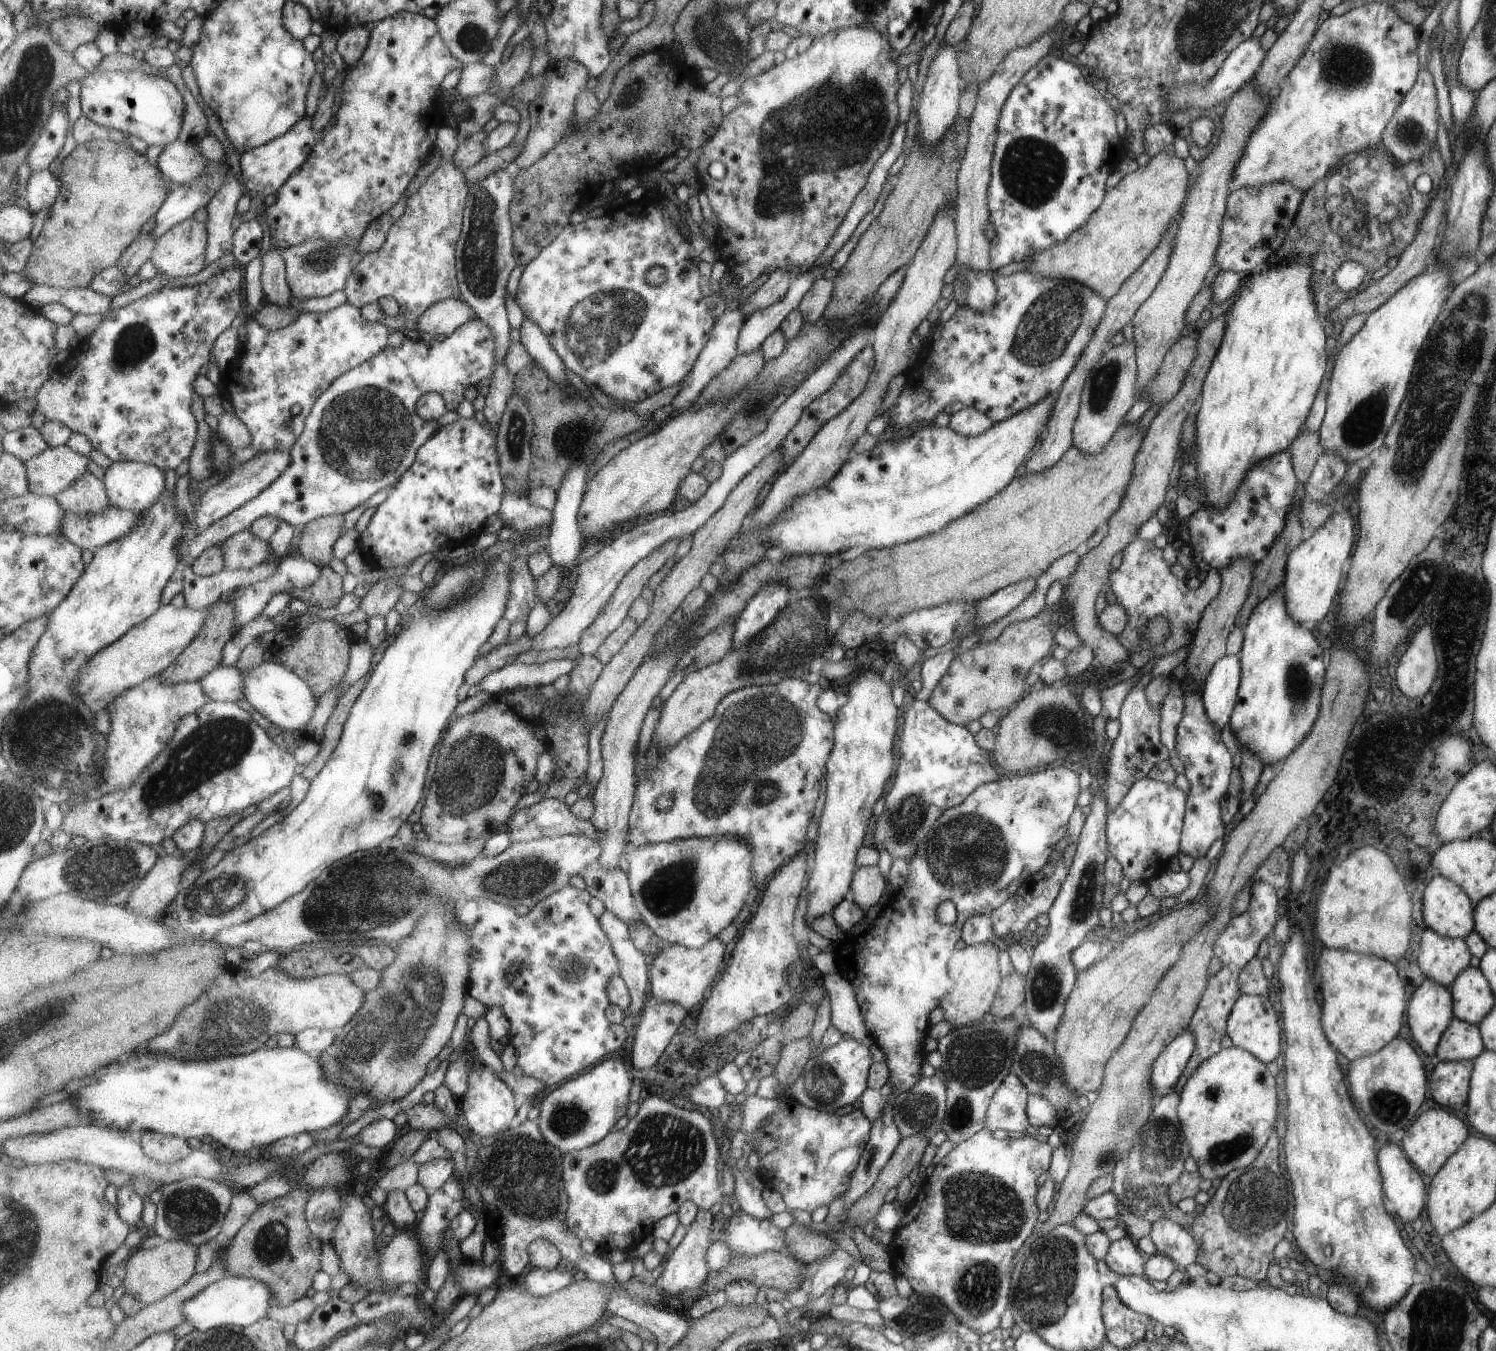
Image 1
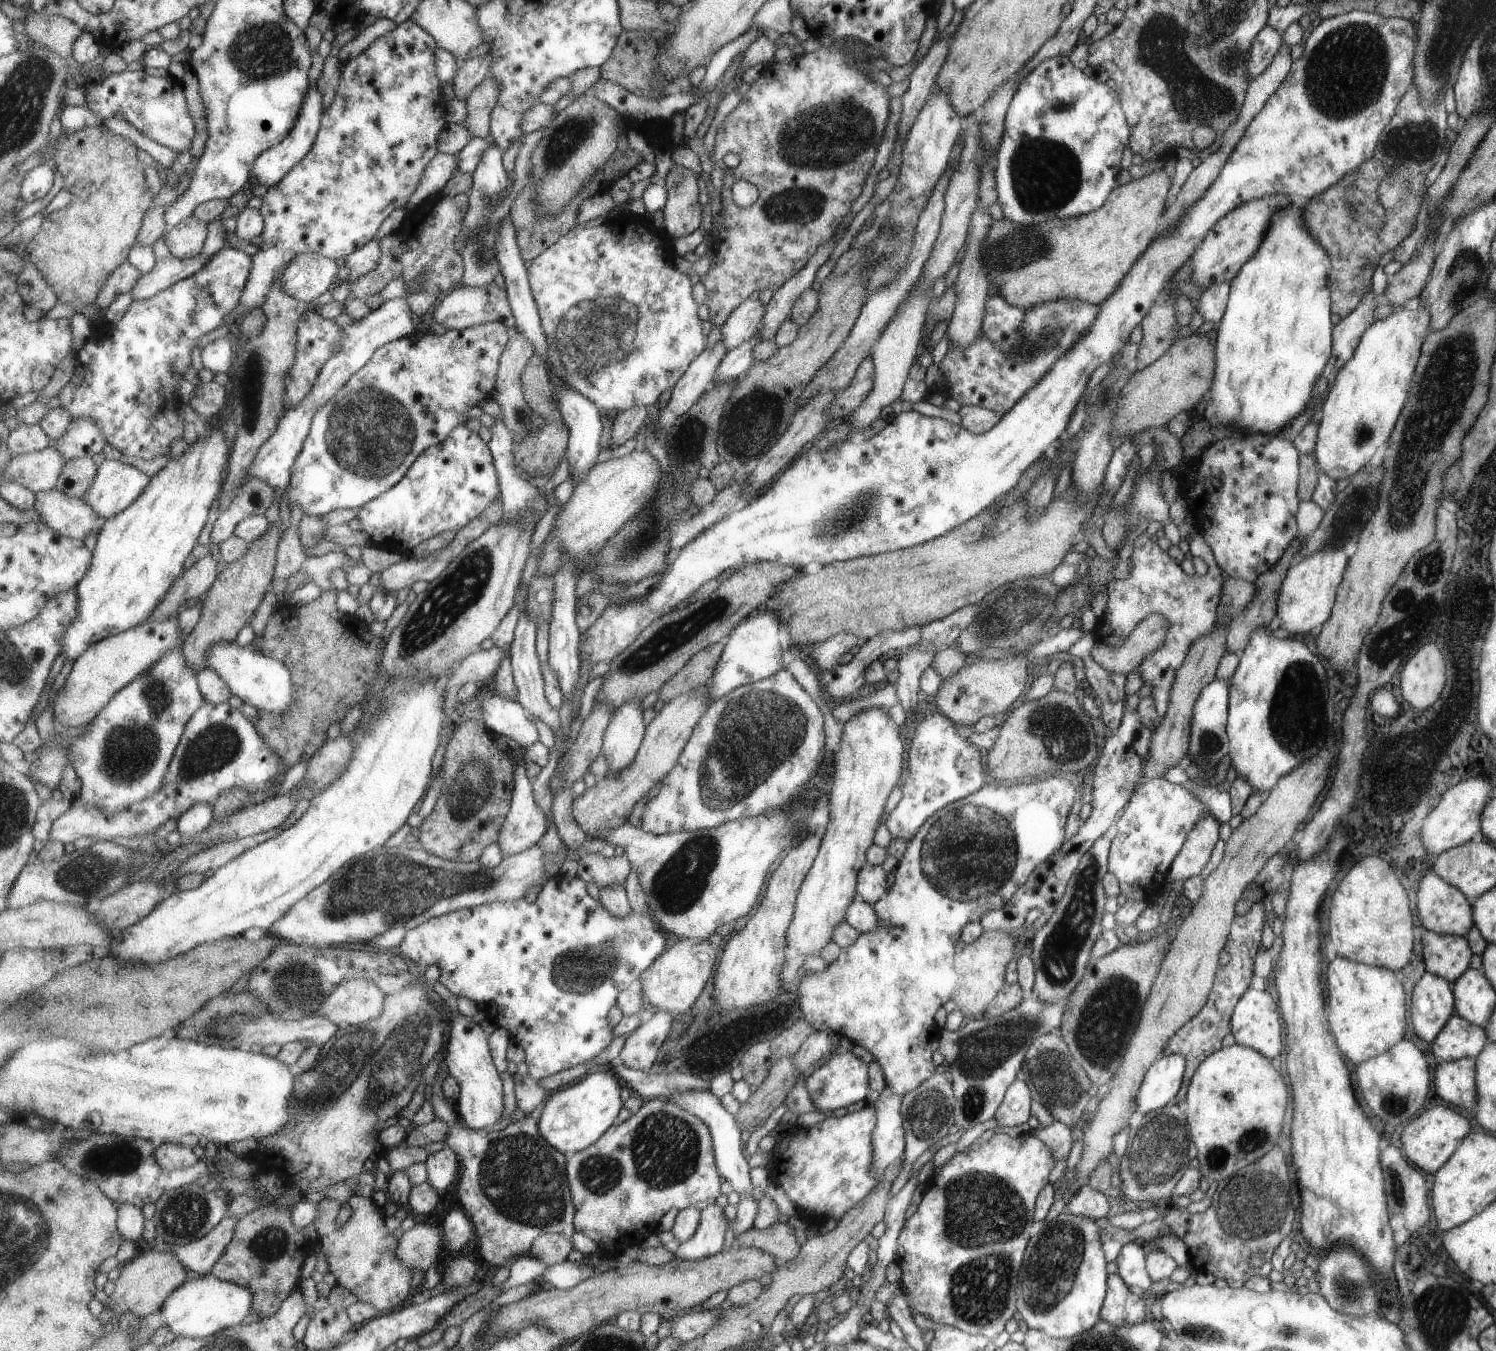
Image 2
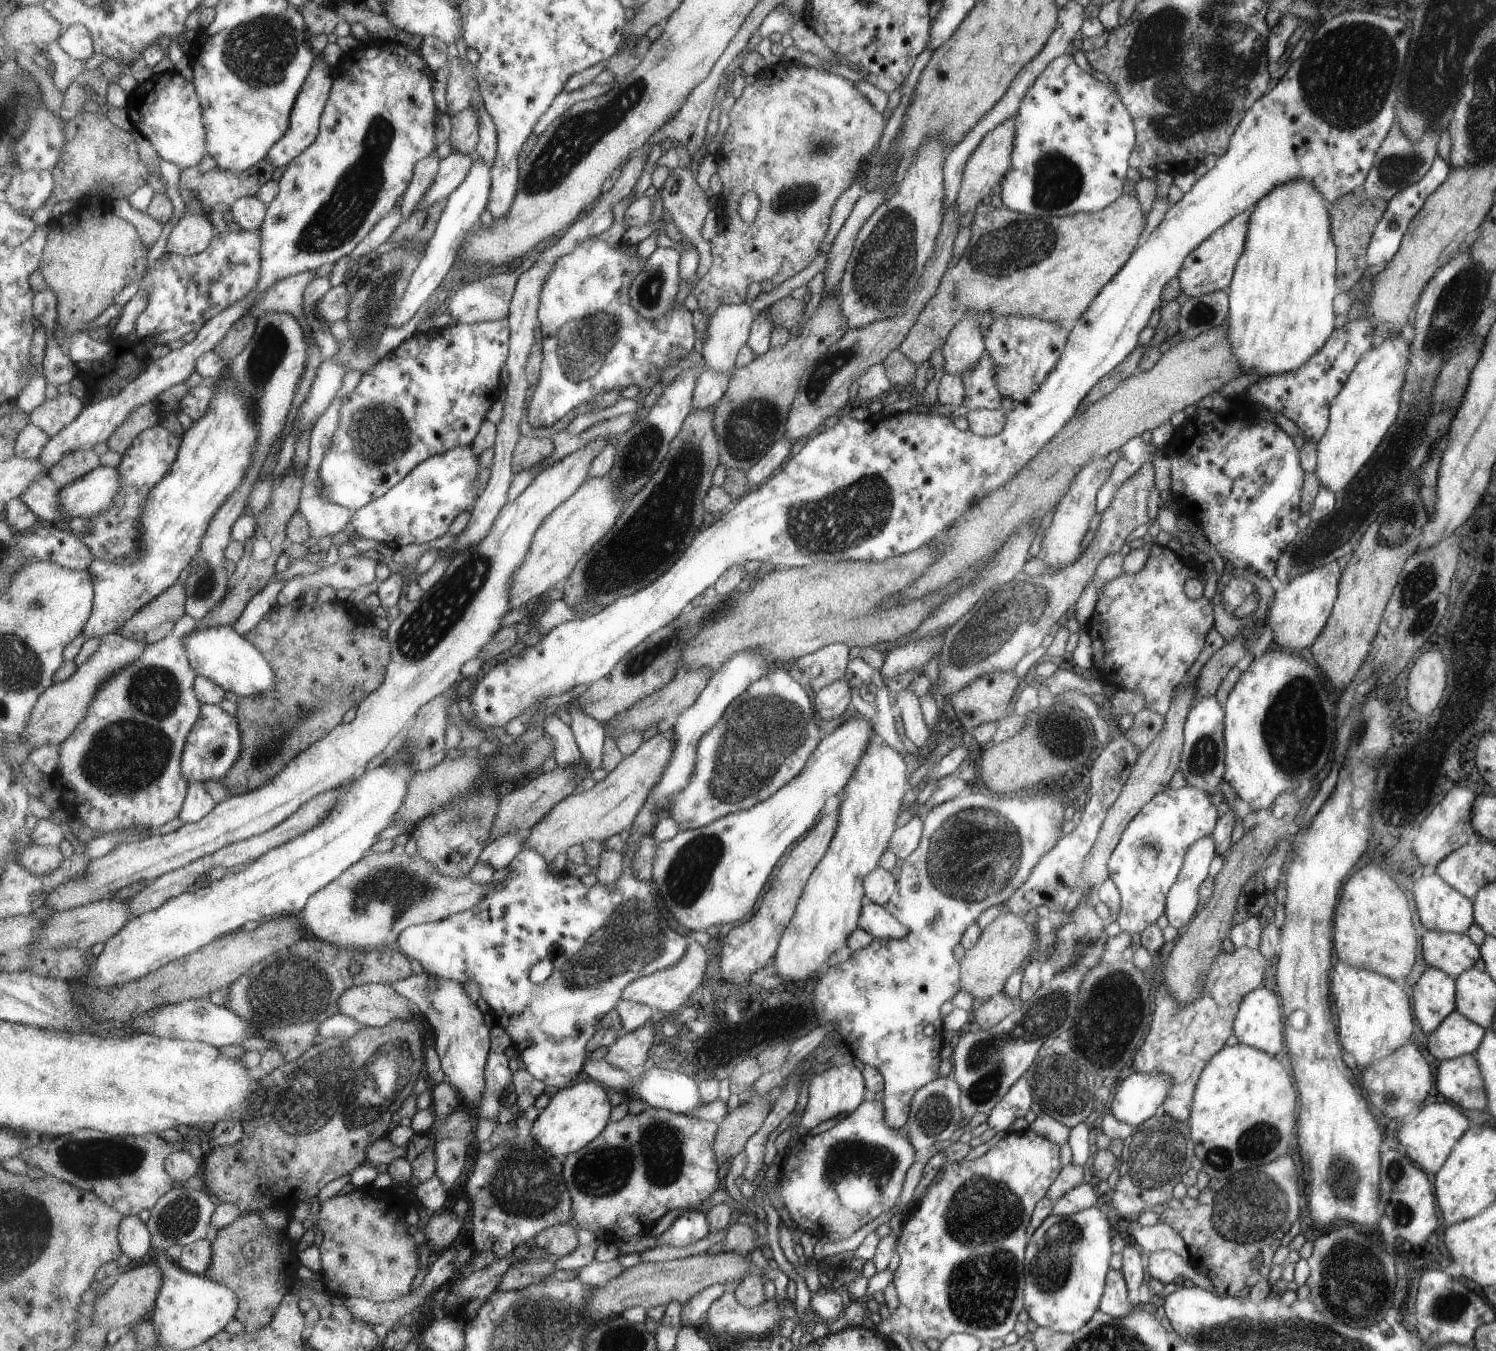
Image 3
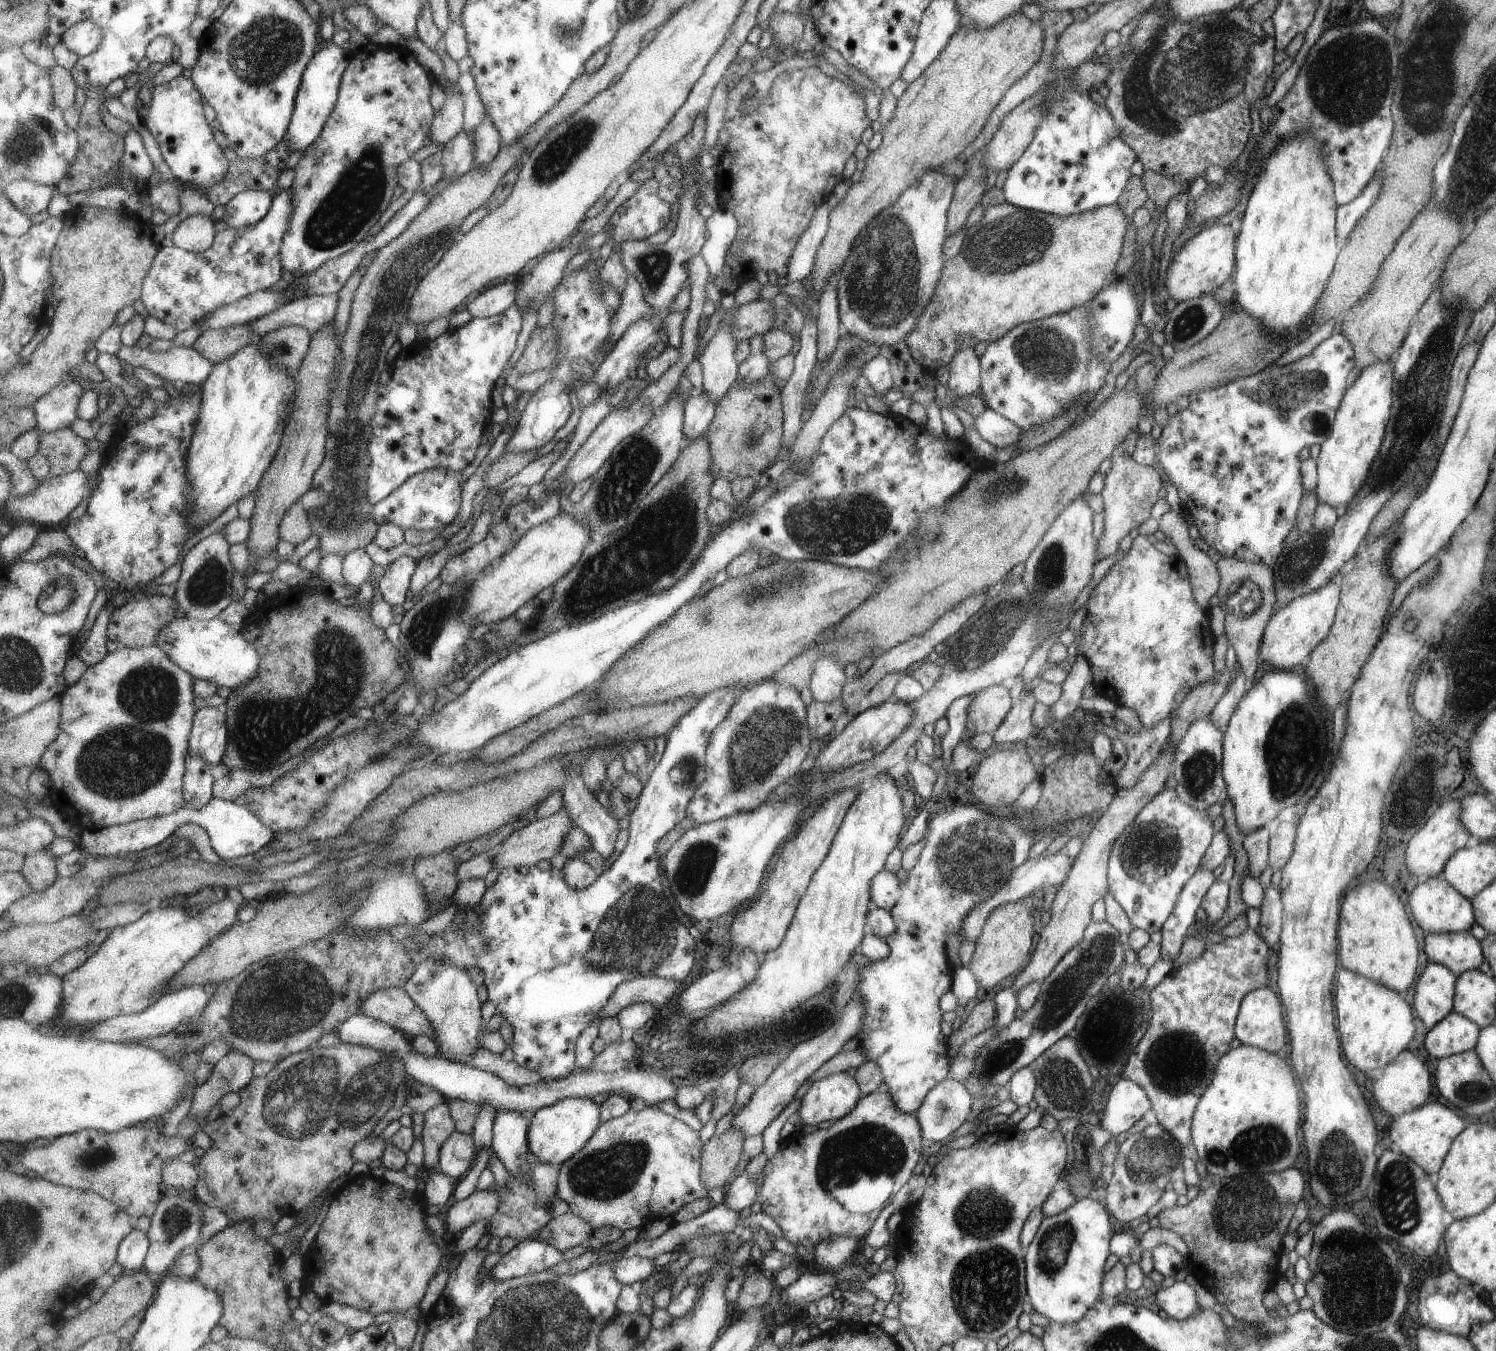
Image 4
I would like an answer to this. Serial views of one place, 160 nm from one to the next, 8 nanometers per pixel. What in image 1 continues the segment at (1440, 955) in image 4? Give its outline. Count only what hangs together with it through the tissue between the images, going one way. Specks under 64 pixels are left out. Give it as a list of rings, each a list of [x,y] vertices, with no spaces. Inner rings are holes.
[[[1425,927],[1418,944],[1417,964],[1425,979],[1447,987],[1469,966],[1469,950],[1464,939],[1442,937]]]

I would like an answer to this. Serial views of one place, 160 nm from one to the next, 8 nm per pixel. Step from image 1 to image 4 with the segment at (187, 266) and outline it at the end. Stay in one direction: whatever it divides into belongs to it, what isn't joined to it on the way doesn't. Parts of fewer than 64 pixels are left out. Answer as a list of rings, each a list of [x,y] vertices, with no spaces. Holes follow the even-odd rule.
[[[191,215],[175,229],[173,243],[188,251],[203,252],[213,246],[217,233],[212,217]]]

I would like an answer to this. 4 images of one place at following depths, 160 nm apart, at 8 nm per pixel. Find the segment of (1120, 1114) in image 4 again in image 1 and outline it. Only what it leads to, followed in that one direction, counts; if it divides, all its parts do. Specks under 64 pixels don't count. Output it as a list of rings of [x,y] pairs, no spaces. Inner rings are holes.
[[[1188,1028],[1185,1029],[1160,1052],[1159,1058],[1152,1064],[1150,1082],[1153,1104],[1159,1100],[1159,1090],[1168,1088],[1171,1091],[1180,1078],[1181,1070],[1191,1056],[1194,1040],[1193,1033]]]

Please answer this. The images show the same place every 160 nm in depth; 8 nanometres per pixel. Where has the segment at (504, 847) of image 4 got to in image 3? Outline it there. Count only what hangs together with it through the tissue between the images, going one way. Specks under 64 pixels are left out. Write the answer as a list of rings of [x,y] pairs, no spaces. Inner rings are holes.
[[[674,727],[645,740],[635,754],[625,757],[603,781],[590,790],[576,792],[559,802],[553,811],[532,829],[525,847],[541,852],[548,862],[553,862],[555,856],[568,852],[574,845],[595,840],[604,844],[607,839],[623,831],[630,831],[637,814],[648,802],[649,794],[663,780],[669,764],[673,762],[676,748],[677,736]]]

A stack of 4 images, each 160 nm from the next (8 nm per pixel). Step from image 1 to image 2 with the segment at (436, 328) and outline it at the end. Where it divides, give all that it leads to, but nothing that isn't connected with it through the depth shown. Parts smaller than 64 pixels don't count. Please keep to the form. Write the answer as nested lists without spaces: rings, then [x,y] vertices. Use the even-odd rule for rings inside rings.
[[[495,282],[481,286],[481,288],[473,288],[463,286],[454,288],[453,291],[447,295],[439,303],[434,310],[434,321],[441,324],[448,330],[459,329],[465,330],[467,328],[483,325],[491,322],[500,321],[507,329],[517,331],[516,317],[514,316],[512,305],[509,302],[509,296],[506,290],[501,290]]]

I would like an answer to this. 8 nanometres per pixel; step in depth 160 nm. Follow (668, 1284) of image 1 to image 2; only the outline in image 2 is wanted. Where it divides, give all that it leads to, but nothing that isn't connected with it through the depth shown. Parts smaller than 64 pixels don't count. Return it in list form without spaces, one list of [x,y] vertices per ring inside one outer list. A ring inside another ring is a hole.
[[[715,1204],[702,1211],[701,1223],[695,1236],[679,1245],[674,1253],[675,1260],[703,1260],[724,1251],[725,1234],[731,1228],[731,1222],[725,1216],[725,1210]]]

